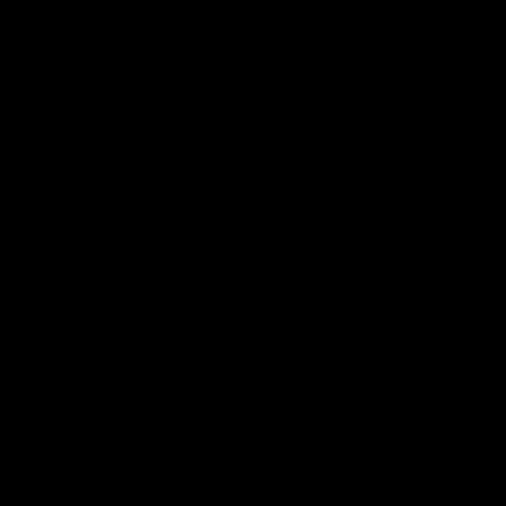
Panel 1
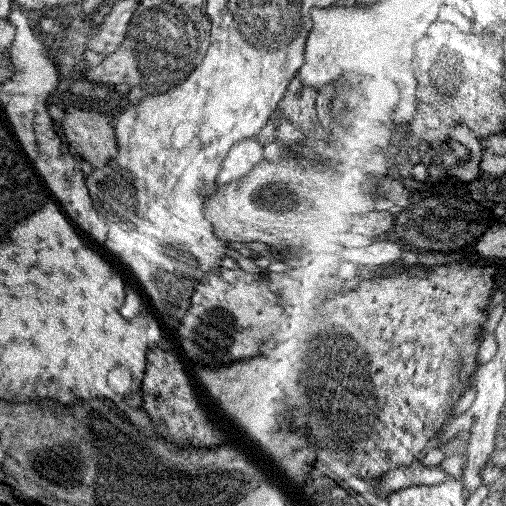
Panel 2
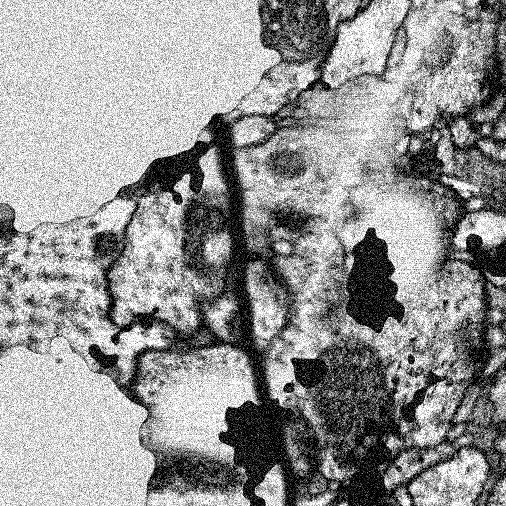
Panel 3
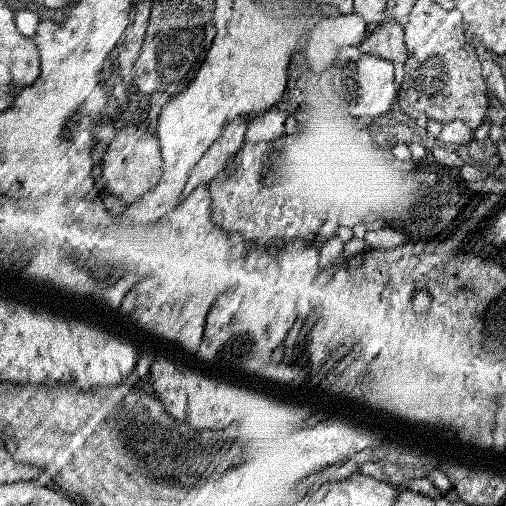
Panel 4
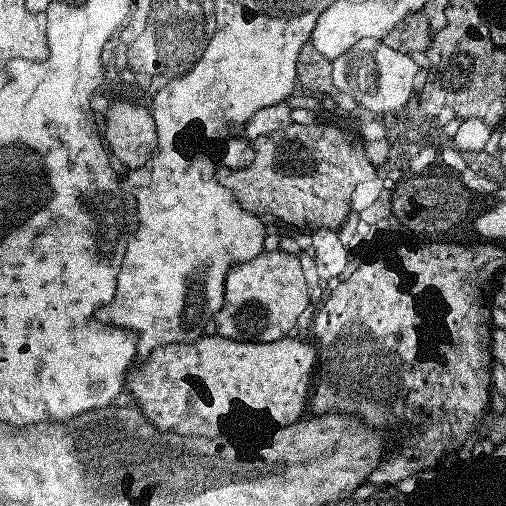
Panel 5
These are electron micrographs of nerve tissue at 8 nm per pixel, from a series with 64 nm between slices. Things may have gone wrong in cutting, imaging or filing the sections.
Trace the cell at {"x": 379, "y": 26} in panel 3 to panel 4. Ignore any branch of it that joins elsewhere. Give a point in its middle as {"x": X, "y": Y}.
{"x": 324, "y": 42}

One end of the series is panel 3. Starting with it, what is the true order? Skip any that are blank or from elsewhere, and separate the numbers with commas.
3, 2, 5, 4

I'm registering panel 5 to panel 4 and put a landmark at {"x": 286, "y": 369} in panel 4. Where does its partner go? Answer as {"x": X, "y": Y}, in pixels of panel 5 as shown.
{"x": 306, "y": 341}

